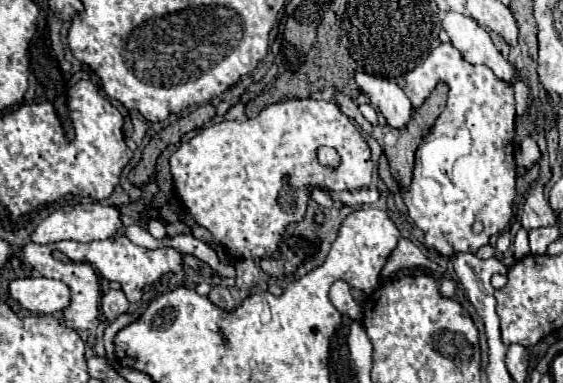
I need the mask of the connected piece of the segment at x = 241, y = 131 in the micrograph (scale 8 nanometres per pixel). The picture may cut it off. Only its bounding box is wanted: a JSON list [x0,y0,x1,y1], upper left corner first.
[170,99,372,259]

